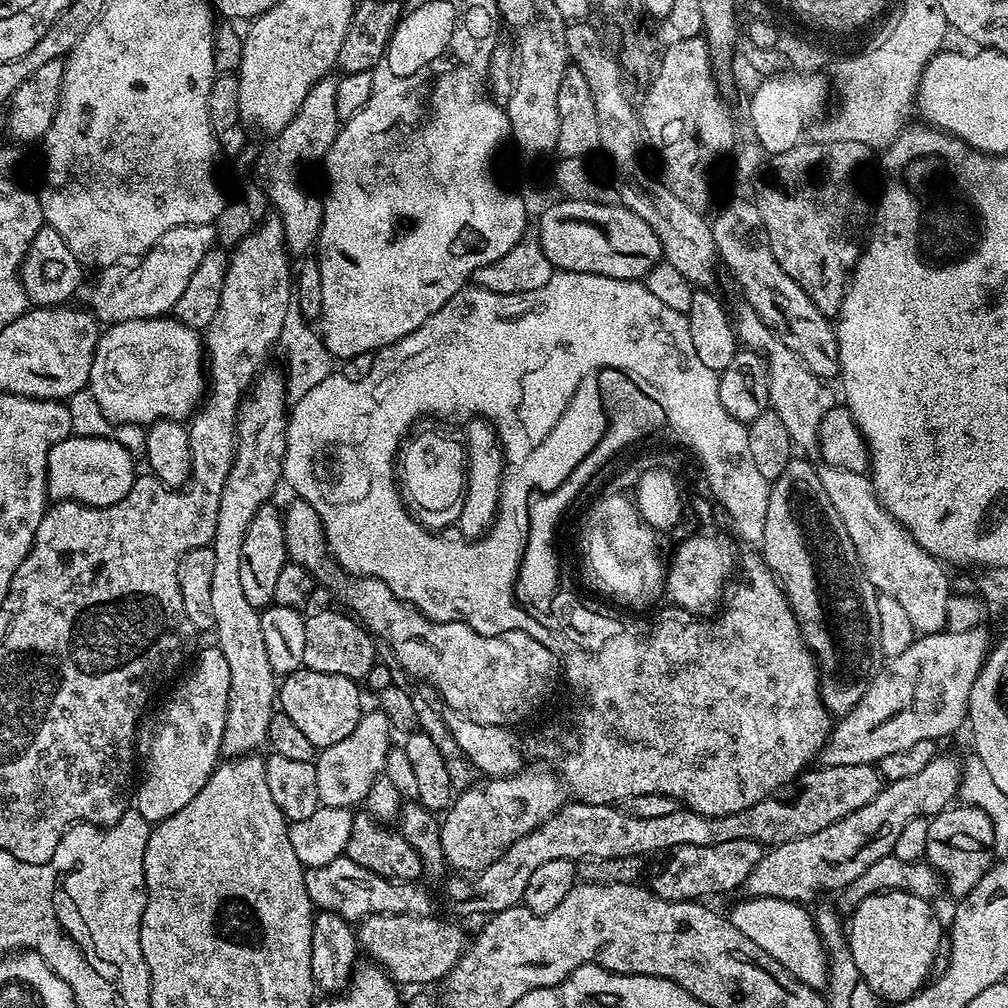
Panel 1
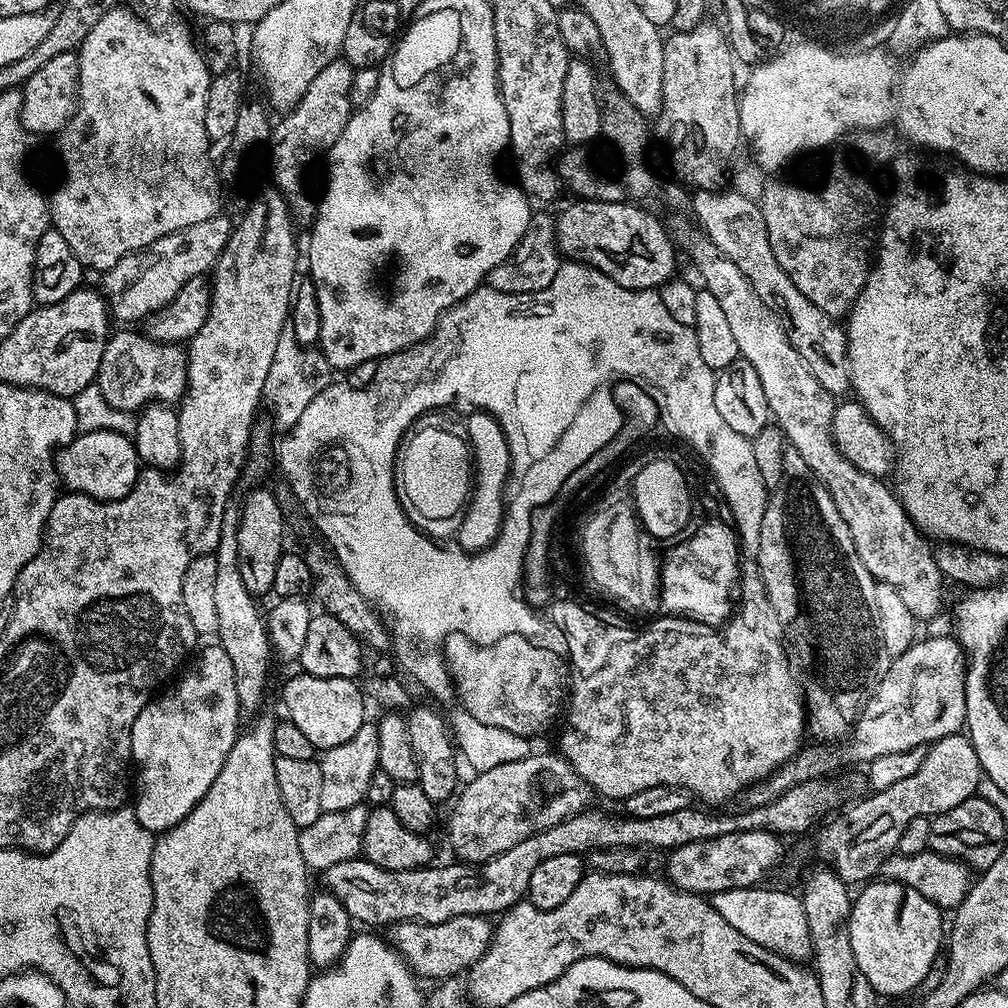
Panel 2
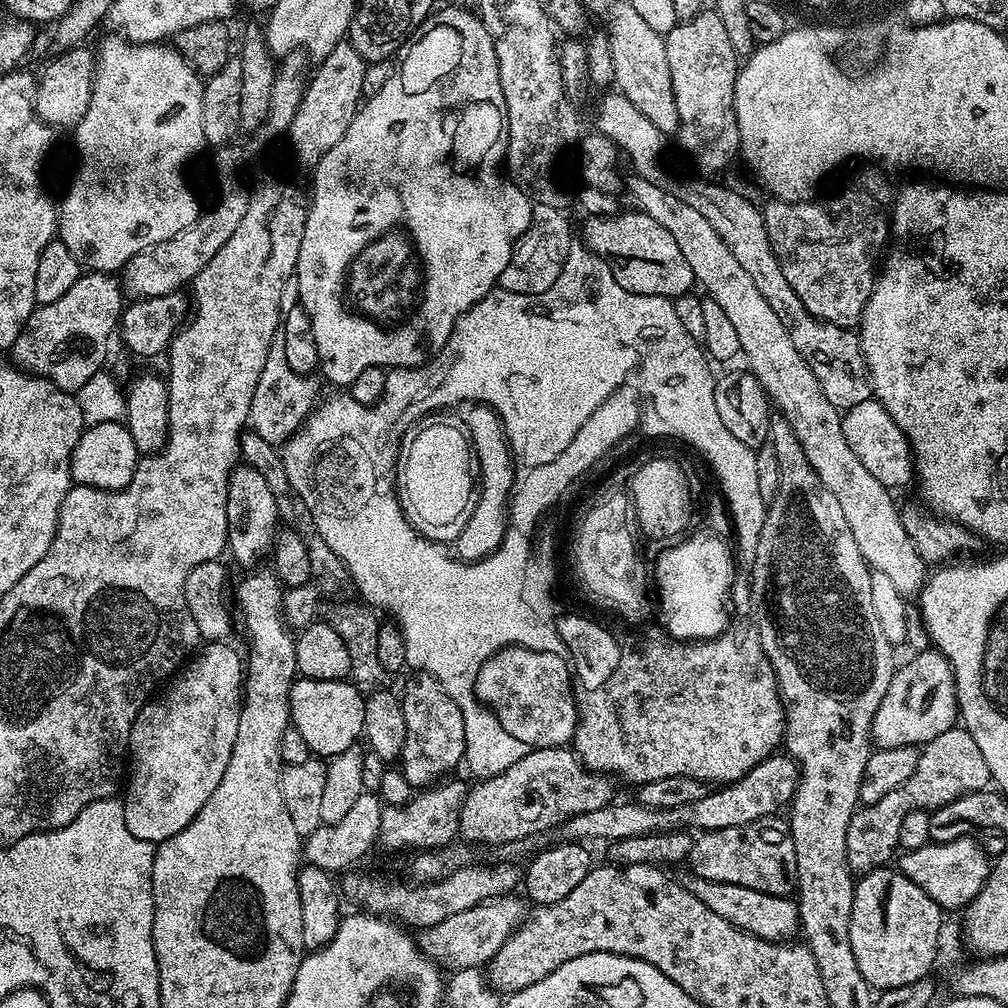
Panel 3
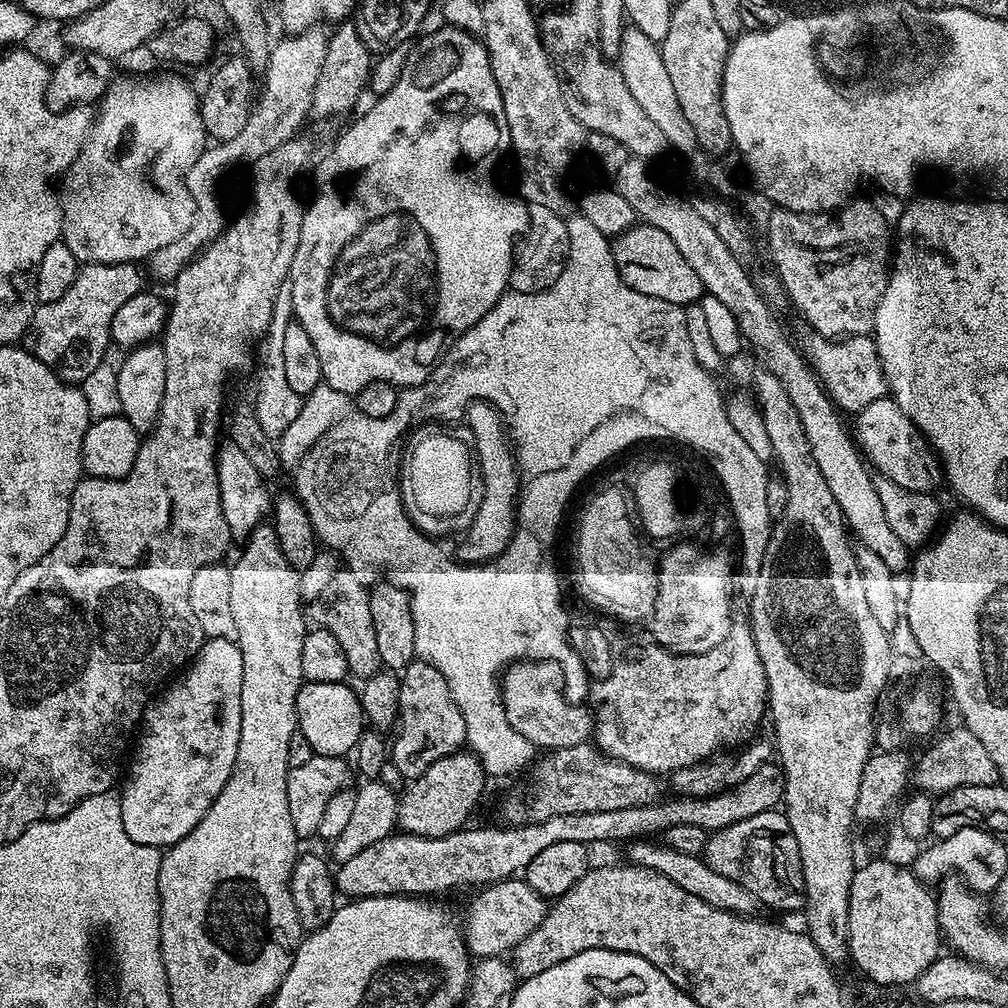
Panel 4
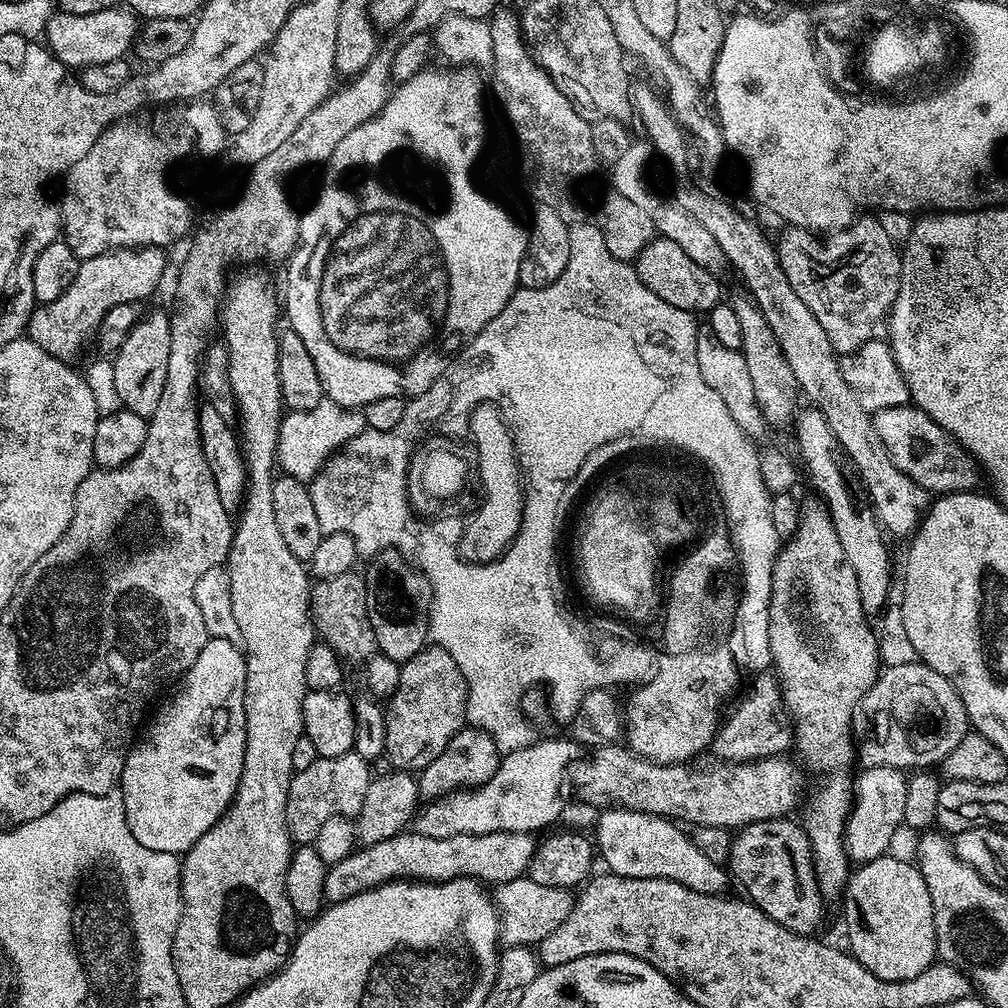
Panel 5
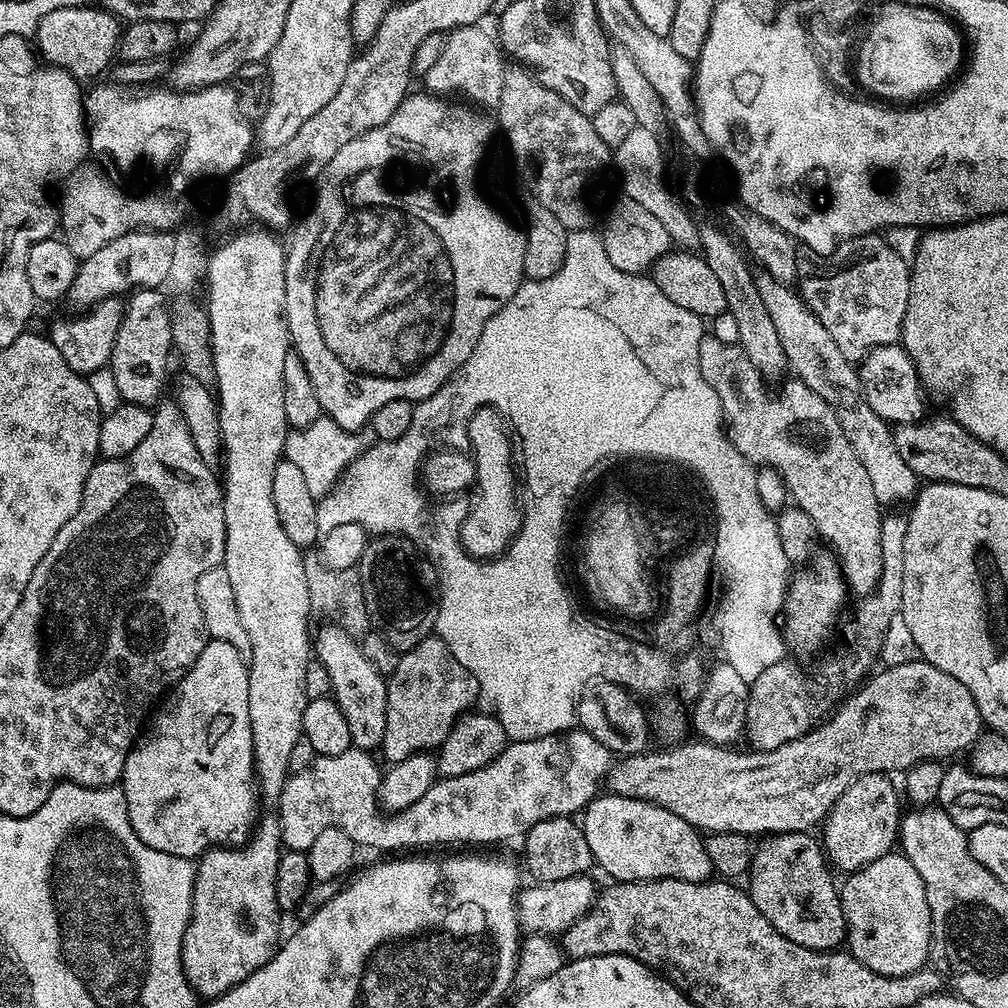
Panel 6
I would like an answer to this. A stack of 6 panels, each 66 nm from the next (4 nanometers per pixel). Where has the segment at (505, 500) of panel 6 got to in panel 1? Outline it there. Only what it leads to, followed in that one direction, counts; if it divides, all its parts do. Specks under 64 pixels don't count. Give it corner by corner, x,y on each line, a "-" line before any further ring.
474,417
467,421
464,433
465,452
467,454
467,490
464,495
462,512
457,520
459,535
463,539
479,539
496,519
500,503
500,486
503,480
504,451
496,429
483,417

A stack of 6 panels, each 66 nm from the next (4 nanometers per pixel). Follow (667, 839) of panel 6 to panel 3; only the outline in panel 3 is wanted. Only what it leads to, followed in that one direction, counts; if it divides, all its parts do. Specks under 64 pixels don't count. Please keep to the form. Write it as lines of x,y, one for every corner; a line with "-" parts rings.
691,874
685,875
682,883
698,902
702,902
714,914
726,918
736,928
743,932
754,934
763,940
784,942
797,935
800,926
800,912
796,908
795,899
787,896
775,896
766,894
762,890
750,890
746,886
734,886
730,882
710,882
706,878
698,878

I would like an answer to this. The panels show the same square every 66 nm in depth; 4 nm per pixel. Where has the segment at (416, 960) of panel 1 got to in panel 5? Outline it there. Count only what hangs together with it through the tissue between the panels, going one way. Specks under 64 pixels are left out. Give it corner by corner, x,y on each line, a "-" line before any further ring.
527,874
499,885
494,892
494,903
500,918
500,940
508,946
536,946
541,940
566,922
572,912
574,896
569,889
542,886

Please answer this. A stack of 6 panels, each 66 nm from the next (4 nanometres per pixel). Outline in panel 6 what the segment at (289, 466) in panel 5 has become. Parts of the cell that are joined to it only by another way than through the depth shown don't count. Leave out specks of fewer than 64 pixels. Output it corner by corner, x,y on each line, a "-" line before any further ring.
321,414
312,425
289,431
284,443
284,456
290,462
294,462
294,466
299,466
302,469
302,474
306,474
306,483
310,494
319,498
326,495
339,482
343,472
367,448
377,443
377,440
375,433
371,430
347,432
342,430
342,426
338,426
338,422

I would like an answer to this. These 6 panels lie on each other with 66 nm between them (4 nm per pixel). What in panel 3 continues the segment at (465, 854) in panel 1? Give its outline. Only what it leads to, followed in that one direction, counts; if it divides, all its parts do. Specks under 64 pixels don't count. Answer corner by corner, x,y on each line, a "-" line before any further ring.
571,747
532,748
514,766
502,770
500,774
483,777
476,785
468,789
462,802
460,815
460,836
469,845
476,844
516,844
527,836
536,836
539,832
559,829
570,818
578,814
590,814
590,810
602,810
602,806
613,803
616,788
607,775
592,772
580,761

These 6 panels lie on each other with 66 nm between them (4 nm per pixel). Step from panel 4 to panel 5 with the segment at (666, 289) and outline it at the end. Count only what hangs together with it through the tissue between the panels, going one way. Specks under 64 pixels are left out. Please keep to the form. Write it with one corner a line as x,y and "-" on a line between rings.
655,237
635,258
634,267
639,280
648,289
658,295
658,298
680,310
693,314
706,314
714,305
721,303
719,277
698,266
672,239

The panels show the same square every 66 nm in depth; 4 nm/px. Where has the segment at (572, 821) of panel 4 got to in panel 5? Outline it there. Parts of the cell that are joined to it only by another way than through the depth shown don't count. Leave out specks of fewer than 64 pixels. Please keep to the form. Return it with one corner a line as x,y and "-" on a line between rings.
405,830
385,841
363,845
342,861
329,867
323,882
325,903
340,904
367,889
392,880
411,879
440,883
458,877
486,884
502,885
527,873
536,852
537,839
529,832
495,831
494,834
458,834
450,838
429,838
414,830

